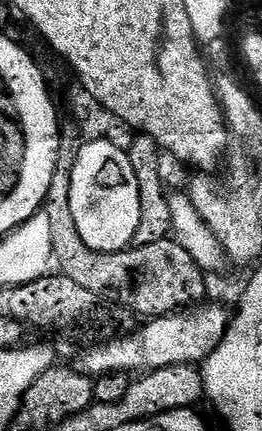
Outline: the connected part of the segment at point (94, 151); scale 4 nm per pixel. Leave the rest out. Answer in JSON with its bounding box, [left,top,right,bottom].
[71,141,140,252]

